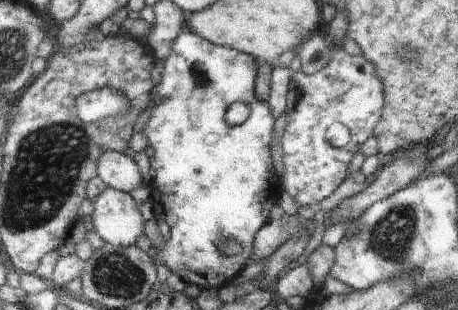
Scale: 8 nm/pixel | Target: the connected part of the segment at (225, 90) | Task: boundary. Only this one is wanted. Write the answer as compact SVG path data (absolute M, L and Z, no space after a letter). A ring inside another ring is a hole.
M193 30L181 33L181 36L176 40L172 55L165 63L162 81L156 91L159 102L153 109L153 114L147 126L142 131L143 134L148 137L149 145L155 150L155 156L152 159L151 167L156 171L156 177L150 183L151 196L149 200L152 202L156 217L163 219L170 226L172 235L166 243L162 243L162 245L157 248L156 262L166 266L167 269L182 278L188 286L198 285L198 287L203 290L209 288L220 290L232 283L234 279L237 279L242 271L245 270L245 267L249 265L250 259L254 257L258 233L272 221L272 209L280 203L280 199L282 199L282 195L284 195L285 192L282 177L278 174L273 157L273 142L275 128L277 127L277 116L274 115L271 103L260 100L258 97L257 81L259 71L260 64L258 63L258 59L252 54L247 54L246 52L235 50L234 48L227 48L226 46L219 46ZM236 101L247 103L251 107L251 116L244 124L232 127L232 125L228 123L226 115L228 115L228 111L230 111L230 105L234 105ZM228 237L240 241L240 243L244 245L244 253L225 259L225 256L222 255L222 245L219 244L219 241L224 241L224 239L228 239Z

